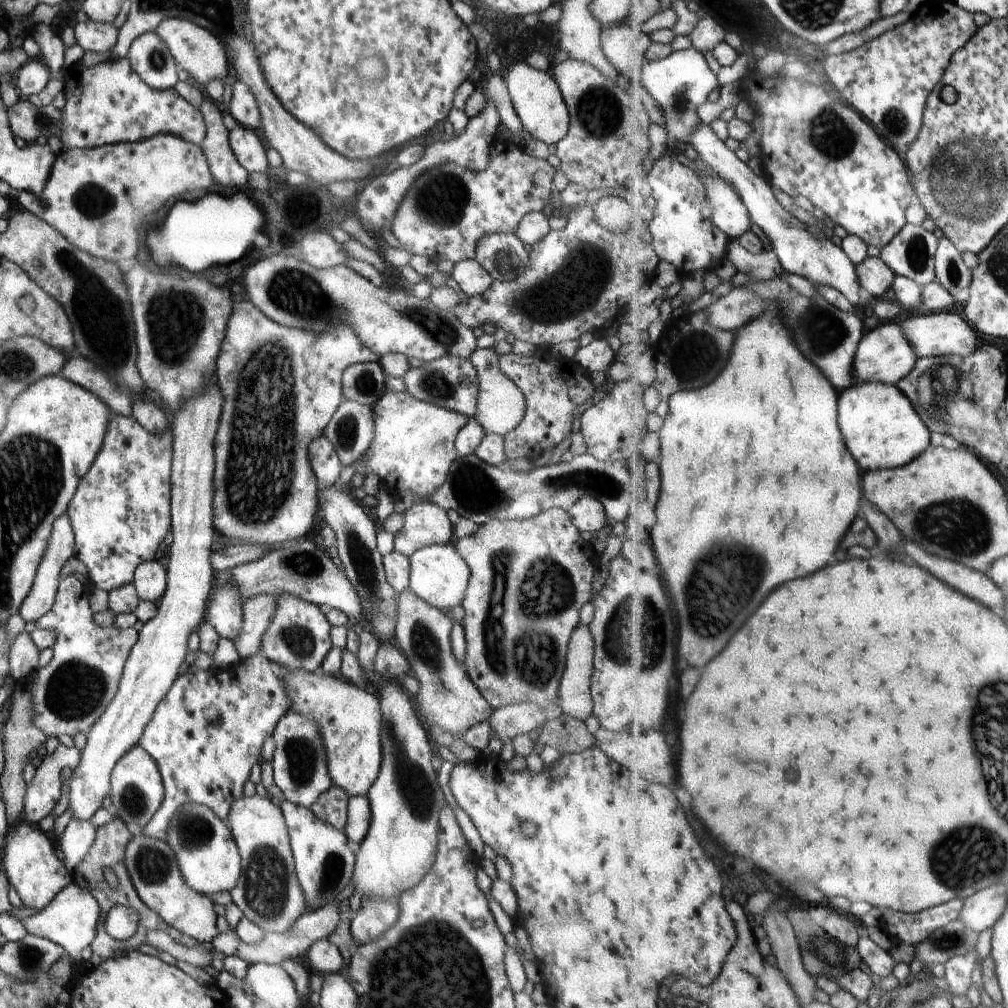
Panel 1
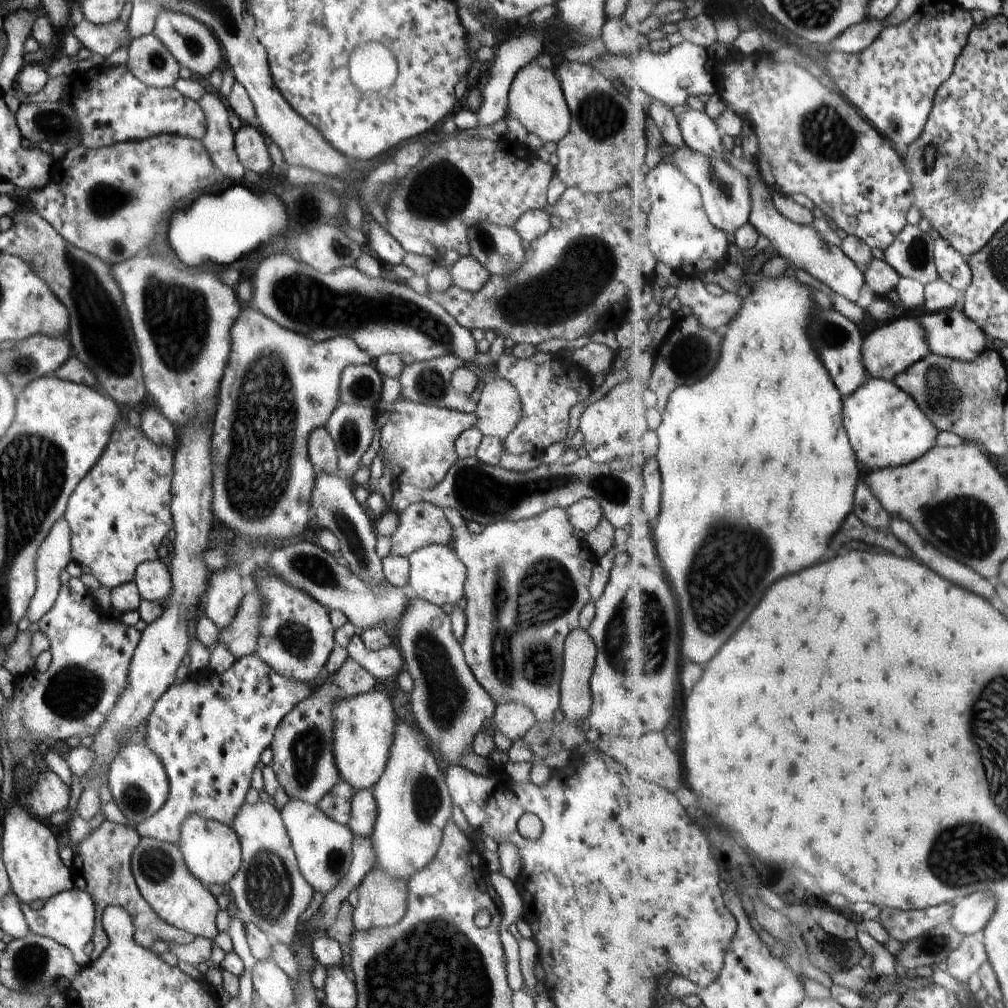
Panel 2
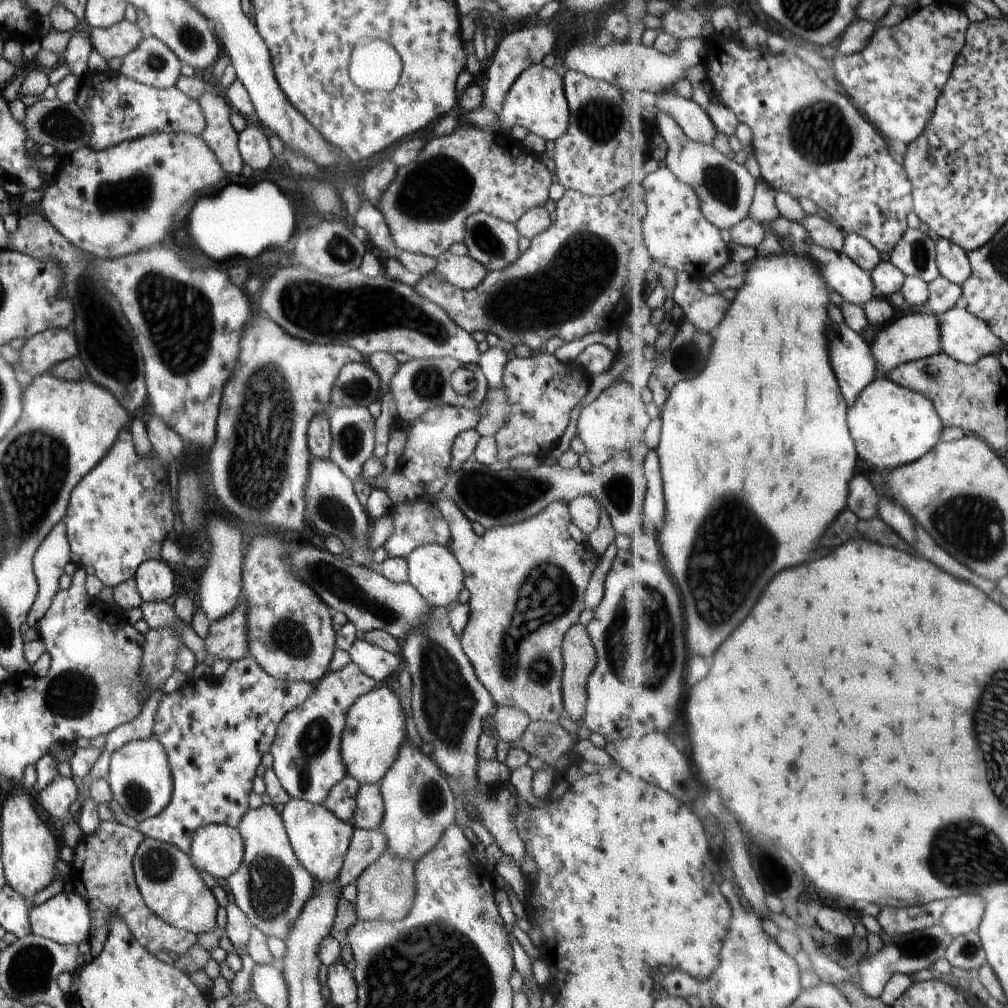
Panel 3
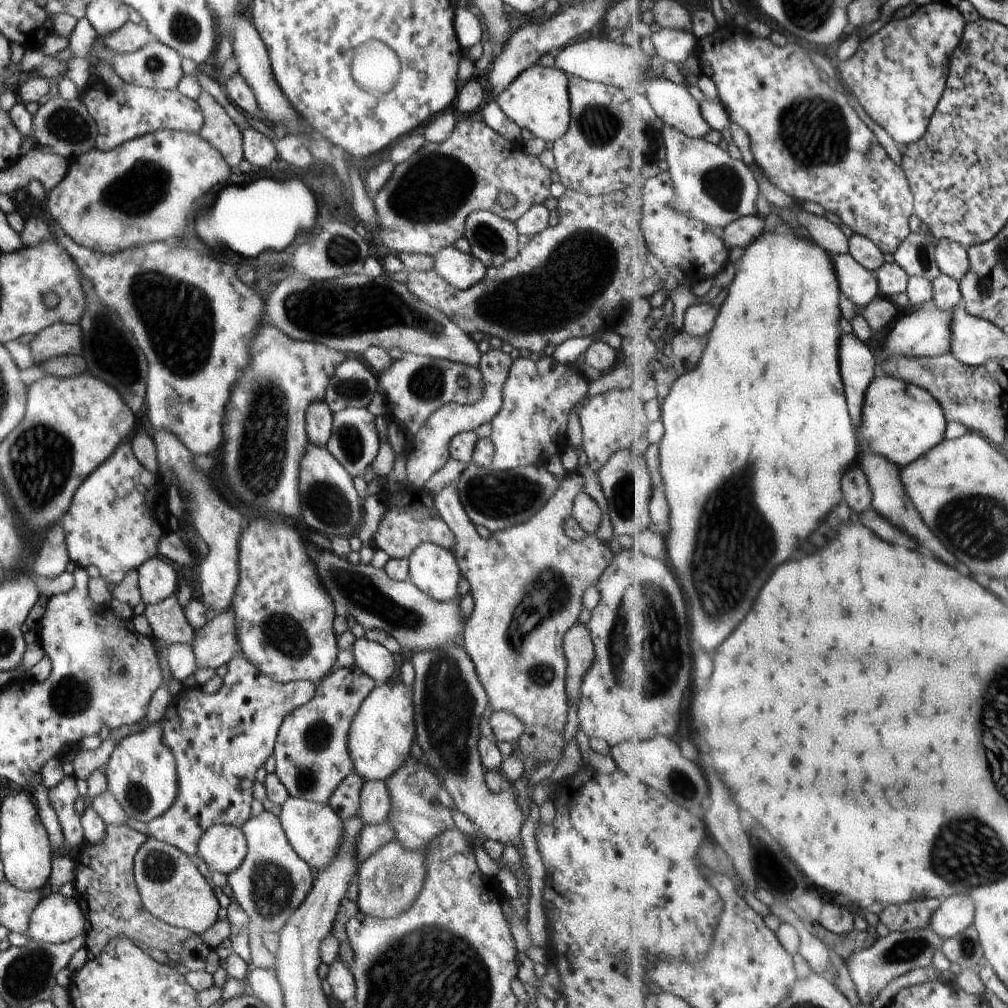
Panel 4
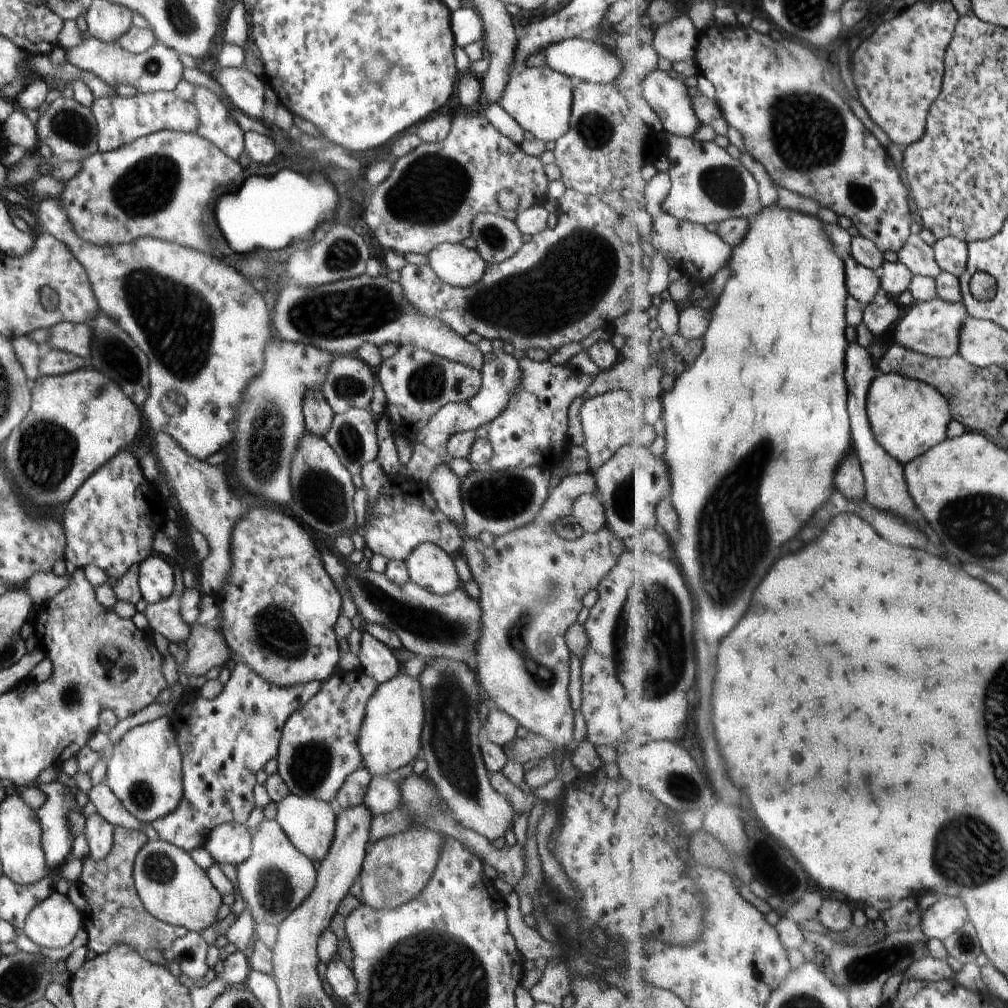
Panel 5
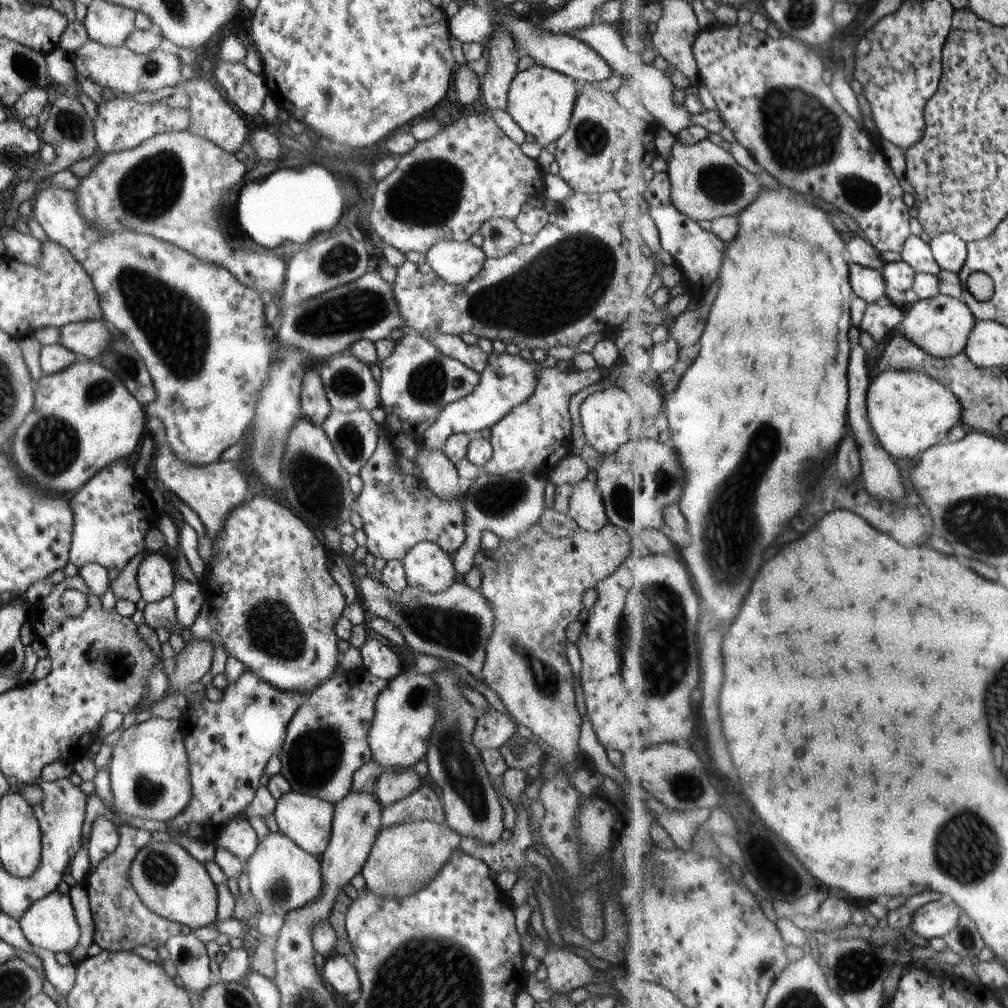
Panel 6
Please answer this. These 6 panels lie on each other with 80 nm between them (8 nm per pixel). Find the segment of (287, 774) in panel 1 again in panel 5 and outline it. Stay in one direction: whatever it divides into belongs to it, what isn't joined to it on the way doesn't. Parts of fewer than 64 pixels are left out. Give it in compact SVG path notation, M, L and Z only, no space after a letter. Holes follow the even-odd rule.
M361 668L340 670L324 679L320 690L286 720L276 753L277 773L292 794L334 805L336 793L346 778L361 767L356 737L364 718L366 703L377 686L374 678Z

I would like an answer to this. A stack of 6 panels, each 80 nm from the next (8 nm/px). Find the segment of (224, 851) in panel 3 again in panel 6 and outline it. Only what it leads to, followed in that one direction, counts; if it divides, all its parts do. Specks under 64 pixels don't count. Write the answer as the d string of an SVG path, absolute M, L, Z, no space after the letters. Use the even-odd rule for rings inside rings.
M238 817L231 819L222 825L220 830L218 829L218 835L212 844L216 850L222 848L222 850L237 856L244 863L254 854L257 840L248 818Z

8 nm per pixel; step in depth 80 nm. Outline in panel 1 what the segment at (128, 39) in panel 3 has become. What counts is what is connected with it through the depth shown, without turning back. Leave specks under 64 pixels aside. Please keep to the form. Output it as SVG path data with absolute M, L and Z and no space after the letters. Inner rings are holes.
M88 19L85 23L77 22L72 30L75 44L85 53L110 50L115 46L119 33L119 29L113 24L101 23L92 19Z

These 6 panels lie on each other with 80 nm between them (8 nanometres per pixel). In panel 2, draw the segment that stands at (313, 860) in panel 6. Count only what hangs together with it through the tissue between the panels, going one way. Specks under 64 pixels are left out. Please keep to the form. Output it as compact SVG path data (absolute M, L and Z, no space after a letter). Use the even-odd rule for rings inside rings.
M244 802L232 821L231 829L239 838L241 865L228 886L240 909L241 920L256 925L273 941L292 948L299 935L298 920L308 908L315 890L304 880L298 868L280 811L269 802Z

